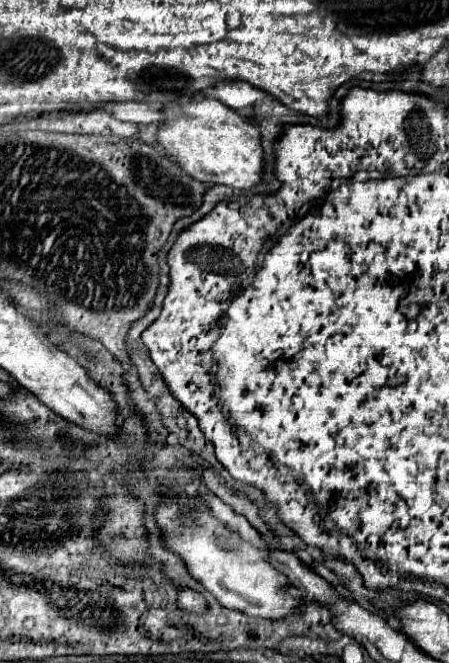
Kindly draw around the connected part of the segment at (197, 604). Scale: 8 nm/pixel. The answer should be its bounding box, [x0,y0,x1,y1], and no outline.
[178,590,204,614]

